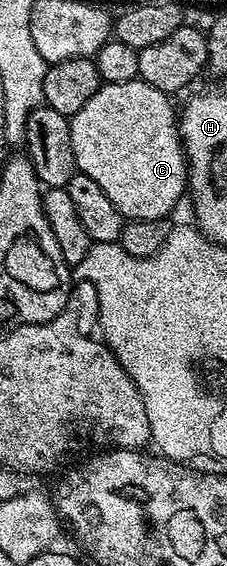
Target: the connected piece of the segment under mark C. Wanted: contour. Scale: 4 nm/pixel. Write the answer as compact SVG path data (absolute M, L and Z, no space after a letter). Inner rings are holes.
M134 79L133 81L121 81L120 83L103 83L97 89L97 93L93 93L93 97L89 97L89 101L85 101L85 106L79 110L76 115L70 116L71 120L71 136L73 137L73 157L78 174L85 177L93 177L93 181L97 181L97 185L101 185L101 190L105 192L105 197L109 197L109 201L113 201L113 205L117 205L117 209L123 214L124 220L132 219L165 219L172 213L171 210L179 203L179 198L184 198L187 186L187 154L183 152L183 138L179 135L179 120L177 118L177 107L171 104L172 96L163 92L159 88L155 88L152 83L146 83L144 79Z

